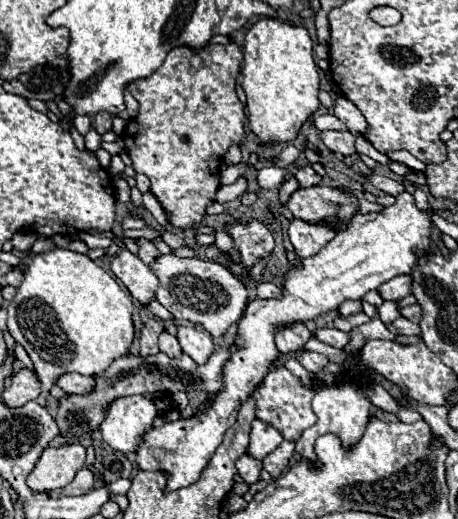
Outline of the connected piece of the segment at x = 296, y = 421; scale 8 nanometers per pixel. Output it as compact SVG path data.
M276 366L272 368L266 378L262 380L262 384L258 384L254 388L254 392L250 394L250 398L256 404L256 418L274 426L284 440L292 440L296 442L300 438L300 432L304 432L306 428L310 428L316 422L316 416L312 412L312 396L320 390L320 388L328 388L328 384L320 384L316 382L314 386L304 386L288 368L284 366Z

